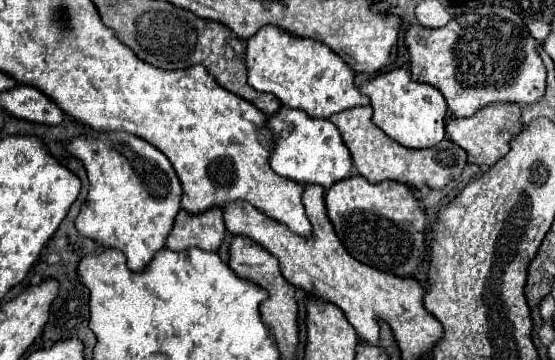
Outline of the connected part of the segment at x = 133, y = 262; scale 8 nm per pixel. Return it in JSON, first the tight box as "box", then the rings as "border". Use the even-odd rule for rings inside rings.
{"box":[64,132,182,270],"border":[[[88,132],[64,142],[88,174],[88,198],[74,220],[76,230],[108,248],[122,250],[128,268],[142,270],[166,246],[172,222],[180,210],[182,186],[170,160],[146,140],[128,132]]]}

